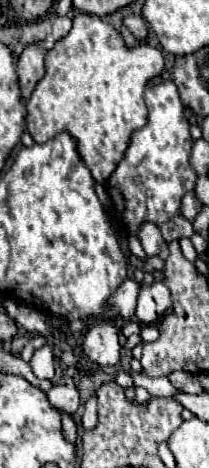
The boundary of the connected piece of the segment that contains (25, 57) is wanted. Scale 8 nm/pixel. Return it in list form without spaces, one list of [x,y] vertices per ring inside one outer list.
[[[37,41],[27,45],[17,59],[17,73],[19,73],[19,83],[21,83],[25,101],[33,93],[39,79],[45,75],[45,55],[47,55],[47,49],[41,47],[41,43]]]

